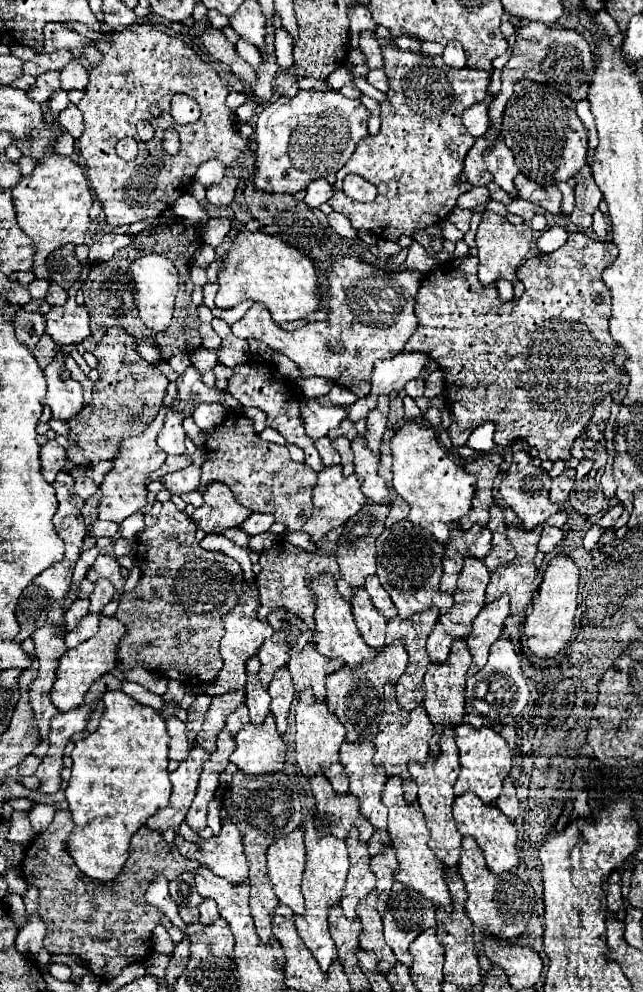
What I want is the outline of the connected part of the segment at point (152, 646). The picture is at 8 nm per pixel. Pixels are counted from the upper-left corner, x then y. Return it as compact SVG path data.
M166 502L156 524L142 532L136 560L142 570L140 582L130 594L120 598L116 610L116 618L128 628L128 634L120 642L118 662L126 668L142 666L188 686L210 682L222 670L222 658L218 650L224 636L222 614L236 606L240 588L244 586L240 564L222 552L208 552L200 548L198 540L194 538L194 522L186 516L186 512L178 512L172 502Z

